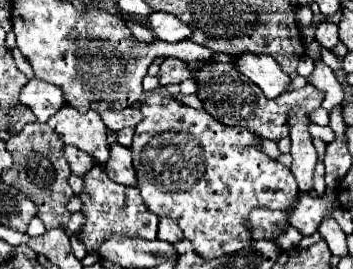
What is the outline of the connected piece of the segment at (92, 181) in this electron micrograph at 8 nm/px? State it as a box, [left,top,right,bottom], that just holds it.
[79,166,157,252]

